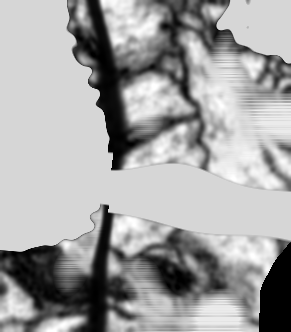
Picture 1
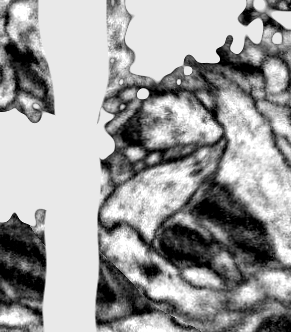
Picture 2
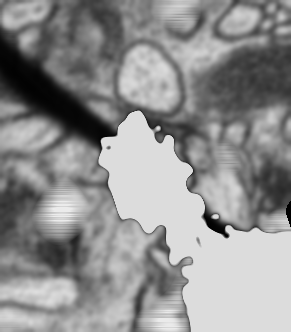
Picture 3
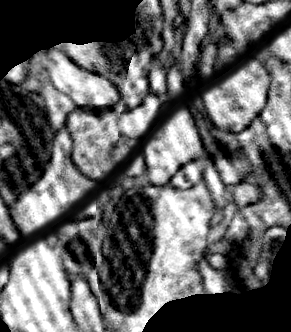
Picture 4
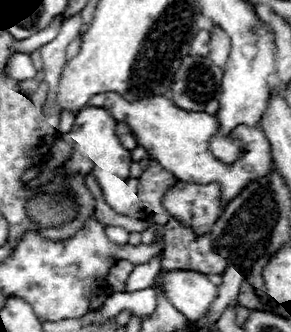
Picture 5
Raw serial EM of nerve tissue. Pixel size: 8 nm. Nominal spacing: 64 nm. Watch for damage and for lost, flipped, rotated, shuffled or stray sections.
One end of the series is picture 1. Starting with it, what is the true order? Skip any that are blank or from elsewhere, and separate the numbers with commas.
1, 2, 5, 4, 3

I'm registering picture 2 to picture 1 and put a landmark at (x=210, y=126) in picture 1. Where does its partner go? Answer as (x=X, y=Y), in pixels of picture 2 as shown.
(x=229, y=146)

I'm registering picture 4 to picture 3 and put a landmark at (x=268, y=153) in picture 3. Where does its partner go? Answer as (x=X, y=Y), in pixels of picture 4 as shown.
(x=247, y=233)

